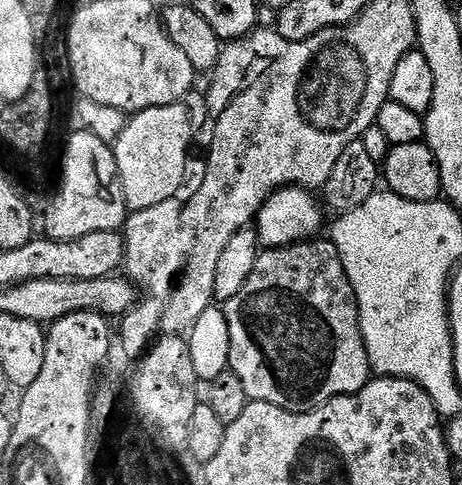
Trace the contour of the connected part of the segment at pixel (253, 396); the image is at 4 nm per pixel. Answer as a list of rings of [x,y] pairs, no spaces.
[[[332,239],[321,240],[298,241],[296,245],[258,252],[251,279],[243,283],[235,299],[224,302],[227,327],[231,331],[229,369],[243,383],[250,401],[271,403],[292,413],[306,413],[336,397],[352,397],[371,380],[351,279],[347,279],[343,259]]]

